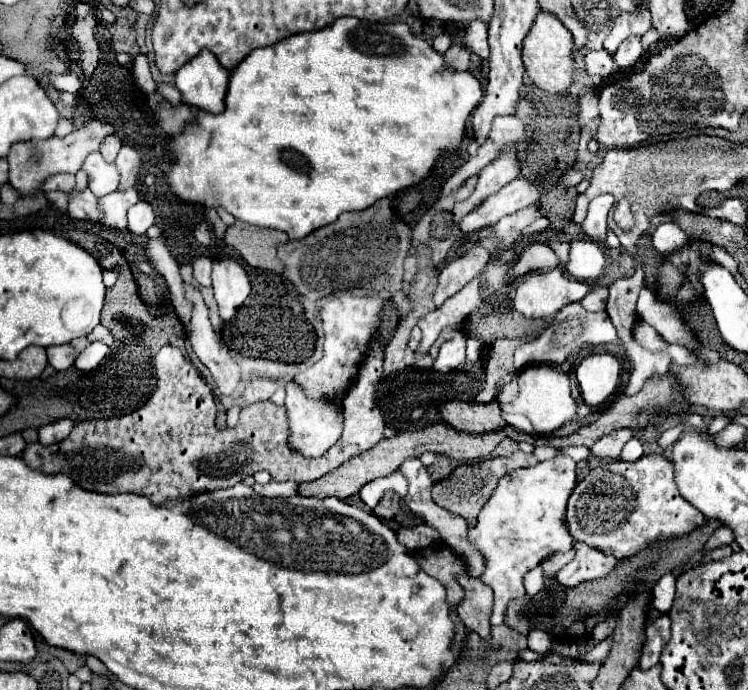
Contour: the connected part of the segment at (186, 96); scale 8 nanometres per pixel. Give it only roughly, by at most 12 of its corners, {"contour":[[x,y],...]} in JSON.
{"contour":[[210,50],[176,72],[182,104],[224,110],[230,72]]}

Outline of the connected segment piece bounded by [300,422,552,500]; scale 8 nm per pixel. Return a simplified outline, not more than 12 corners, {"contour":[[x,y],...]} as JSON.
{"contour":[[444,422],[400,432],[338,470],[300,484],[302,496],[340,500],[424,452],[488,458],[502,442],[552,444],[512,426],[468,434]]}

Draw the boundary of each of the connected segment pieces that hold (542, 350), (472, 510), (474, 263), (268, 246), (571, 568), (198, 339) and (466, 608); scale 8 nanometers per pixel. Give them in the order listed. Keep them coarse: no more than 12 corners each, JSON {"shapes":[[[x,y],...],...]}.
{"shapes":[[[564,306],[514,366],[562,364],[582,344],[622,344],[608,314]],[[534,454],[462,464],[432,486],[440,508],[476,526],[478,512],[510,470]],[[476,246],[438,276],[434,304],[442,306],[484,270],[490,256]],[[236,220],[224,242],[254,268],[284,270],[276,246],[280,230]],[[576,542],[558,574],[564,588],[608,576],[618,560]],[[186,286],[194,302],[188,340],[210,370],[218,392],[228,396],[240,366],[212,330],[200,292]],[[460,574],[464,598],[458,616],[466,628],[490,640],[492,590]]]}

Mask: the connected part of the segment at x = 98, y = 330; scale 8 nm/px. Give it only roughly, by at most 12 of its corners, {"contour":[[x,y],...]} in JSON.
{"contour":[[98,324],[90,334],[88,342],[112,344],[114,336],[108,328]]}

